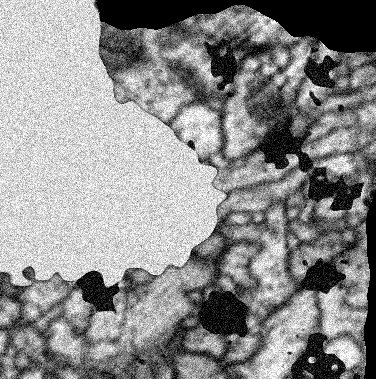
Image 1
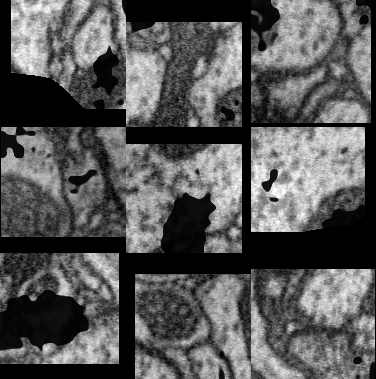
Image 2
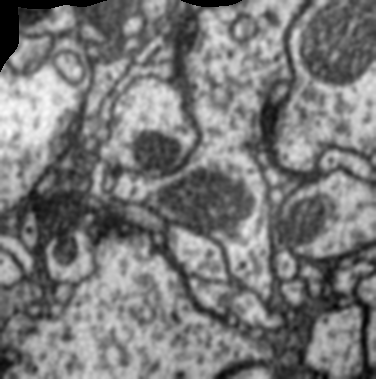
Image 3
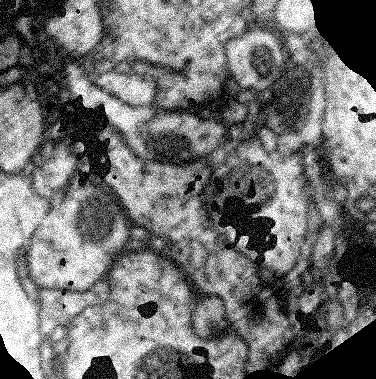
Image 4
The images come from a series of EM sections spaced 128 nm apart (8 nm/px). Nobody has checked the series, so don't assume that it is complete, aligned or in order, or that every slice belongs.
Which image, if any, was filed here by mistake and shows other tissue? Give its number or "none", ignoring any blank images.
1

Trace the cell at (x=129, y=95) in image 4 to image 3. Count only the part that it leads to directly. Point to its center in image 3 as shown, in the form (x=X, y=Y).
(x=248, y=308)

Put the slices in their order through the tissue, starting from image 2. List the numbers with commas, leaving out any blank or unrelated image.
2, 4, 3

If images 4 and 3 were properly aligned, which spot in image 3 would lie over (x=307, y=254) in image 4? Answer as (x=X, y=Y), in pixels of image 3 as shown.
(x=148, y=64)

